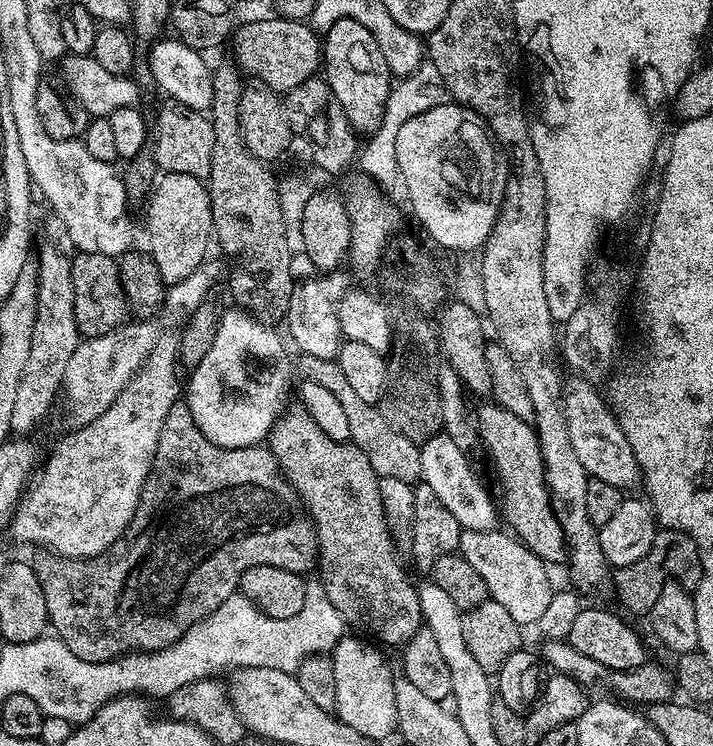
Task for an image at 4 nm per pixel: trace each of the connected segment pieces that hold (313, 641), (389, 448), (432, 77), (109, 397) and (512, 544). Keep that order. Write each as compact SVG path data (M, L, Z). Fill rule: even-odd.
M306 583L306 602L302 602L302 610L294 618L269 620L265 612L253 606L250 598L237 594L226 598L214 614L190 626L178 642L157 652L133 650L118 660L82 662L78 654L70 654L68 647L52 634L26 644L28 648L36 648L36 652L60 652L60 718L79 726L94 718L102 705L119 696L143 694L148 698L167 698L195 680L215 677L219 668L262 666L294 674L306 657L331 653L346 635L346 622L332 603L324 599L323 583L315 583Z
M303 354L299 359L299 375L301 372L308 384L326 386L326 390L330 390L334 394L334 398L338 398L350 426L350 441L358 446L358 450L362 450L362 454L366 454L366 458L370 458L370 466L374 466L376 475L386 478L402 478L402 482L407 484L419 481L420 444L406 438L406 434L394 430L394 426L390 426L386 422L386 418L382 418L377 405L362 402L362 398L358 398L358 393L349 386L336 360L314 358L314 354Z
M429 60L421 63L416 72L399 79L387 96L386 108L383 111L382 122L379 123L378 130L367 137L368 142L365 146L363 143L359 151L358 166L363 170L361 173L373 183L376 181L384 186L397 183L399 172L395 143L398 142L399 129L403 123L410 121L417 114L425 113L426 110L446 105L452 101L452 95L446 88L442 74L438 73L438 68Z
M155 319L139 322L125 322L120 327L110 330L110 334L89 336L81 339L80 344L66 365L66 374L62 385L62 404L68 407L64 420L69 429L75 430L94 422L112 405L114 398L134 378L134 374L150 358L156 341L160 339L161 329L156 329Z
M462 530L459 536L459 555L488 580L489 597L509 611L510 616L522 626L537 625L547 609L554 586L550 584L549 569L543 560L509 533L502 530Z

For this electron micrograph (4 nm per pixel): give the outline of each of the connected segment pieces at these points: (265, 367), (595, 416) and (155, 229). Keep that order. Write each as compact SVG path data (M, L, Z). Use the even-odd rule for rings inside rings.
M239 306L221 311L218 334L214 334L214 343L206 350L206 358L191 369L189 380L186 380L186 403L190 414L194 414L194 422L214 446L223 448L245 448L260 446L267 441L272 423L285 411L284 399L288 396L288 387L292 384L294 364L288 361L288 352L275 332L275 327L265 321L256 319L251 312L244 311Z
M572 378L562 388L564 417L570 434L570 446L574 446L574 454L582 461L582 466L593 480L610 482L610 486L618 486L629 490L639 485L642 473L638 466L638 458L634 458L634 450L630 450L630 442L626 442L626 434L622 434L622 426L609 401L600 397L599 387L583 378Z
M165 172L155 181L147 204L148 254L158 266L164 284L172 287L188 278L207 259L214 234L207 185L194 175Z

